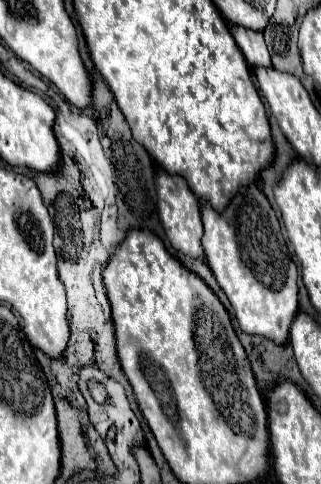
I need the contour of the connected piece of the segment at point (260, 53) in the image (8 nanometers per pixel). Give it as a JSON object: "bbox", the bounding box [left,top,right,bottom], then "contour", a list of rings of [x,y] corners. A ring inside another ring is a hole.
{"bbox":[232,26,270,68],"contour":[[[232,26],[232,36],[250,66],[254,66],[254,68],[270,66],[270,54],[268,54],[262,32],[254,32],[254,30],[248,30],[242,26]]]}

